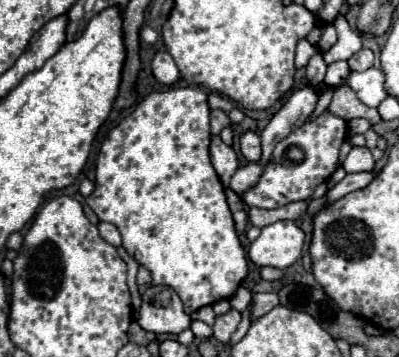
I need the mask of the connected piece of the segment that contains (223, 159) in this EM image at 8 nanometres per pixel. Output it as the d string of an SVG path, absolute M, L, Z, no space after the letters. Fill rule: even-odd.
M212 136L212 142L210 142L210 160L212 160L212 166L214 166L216 174L220 176L222 184L228 186L228 180L232 178L232 174L238 168L236 152L230 146L226 146L218 136Z

